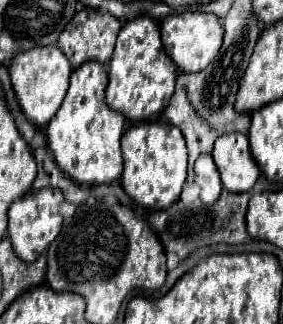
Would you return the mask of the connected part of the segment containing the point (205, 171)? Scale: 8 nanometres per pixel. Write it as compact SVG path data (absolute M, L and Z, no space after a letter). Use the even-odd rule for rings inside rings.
M211 154L199 156L199 160L195 160L195 184L201 188L203 204L213 204L219 198L223 186Z

